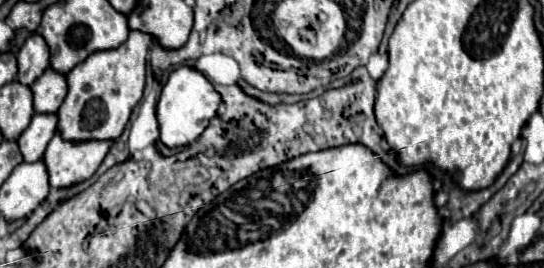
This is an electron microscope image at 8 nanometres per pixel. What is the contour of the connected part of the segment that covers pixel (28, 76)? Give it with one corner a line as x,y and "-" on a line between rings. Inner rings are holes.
35,33
23,43
21,51
17,53
17,81
21,85
31,87
33,81
41,77
41,73
47,67
49,67
49,47
45,39
39,33

